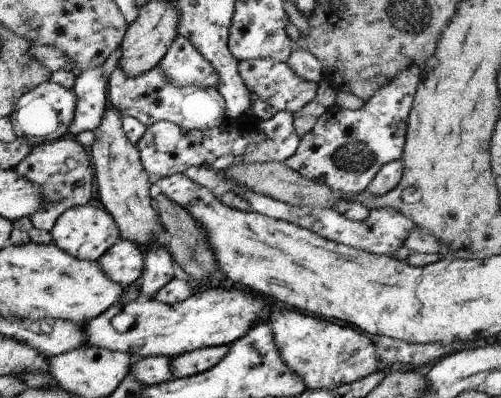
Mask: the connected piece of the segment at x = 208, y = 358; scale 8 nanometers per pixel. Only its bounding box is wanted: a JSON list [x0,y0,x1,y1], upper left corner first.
[172,345,229,379]

